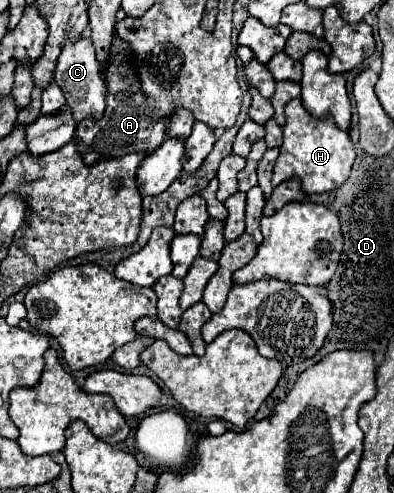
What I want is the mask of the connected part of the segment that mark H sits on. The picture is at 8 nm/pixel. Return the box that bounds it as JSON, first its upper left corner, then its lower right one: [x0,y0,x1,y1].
[271,98,355,194]

